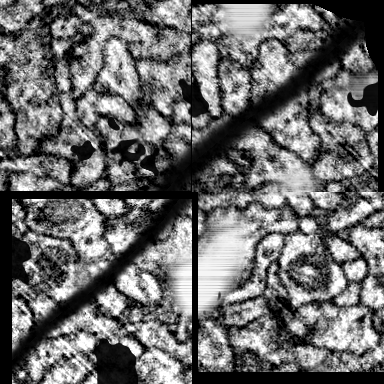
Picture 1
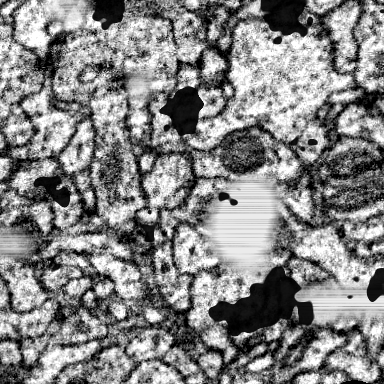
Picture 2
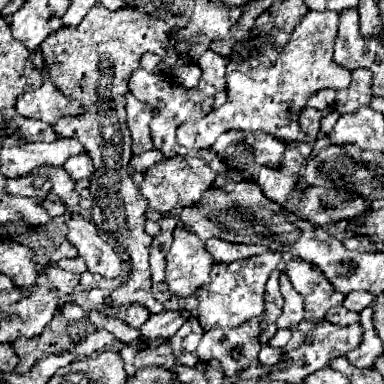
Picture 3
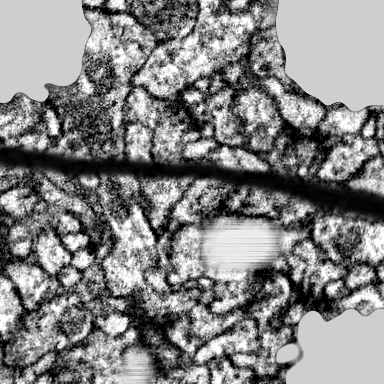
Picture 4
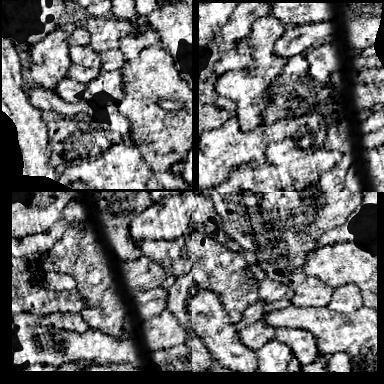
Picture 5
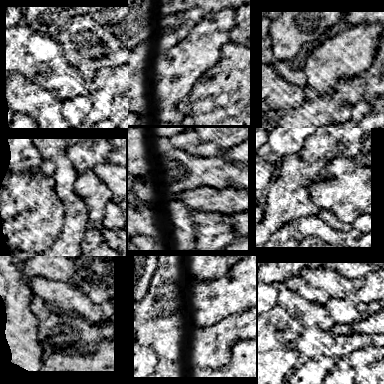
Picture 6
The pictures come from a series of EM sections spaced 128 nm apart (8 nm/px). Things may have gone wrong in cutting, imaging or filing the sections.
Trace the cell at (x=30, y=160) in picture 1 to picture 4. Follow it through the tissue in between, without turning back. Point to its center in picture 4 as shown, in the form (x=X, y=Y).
(x=51, y=125)

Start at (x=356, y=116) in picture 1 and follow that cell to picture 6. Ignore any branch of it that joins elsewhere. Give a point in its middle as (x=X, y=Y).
(x=286, y=138)

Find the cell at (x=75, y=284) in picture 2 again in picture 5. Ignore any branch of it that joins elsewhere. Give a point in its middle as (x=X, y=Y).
(x=50, y=59)

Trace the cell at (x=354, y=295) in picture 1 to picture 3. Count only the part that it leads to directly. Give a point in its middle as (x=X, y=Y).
(x=339, y=316)

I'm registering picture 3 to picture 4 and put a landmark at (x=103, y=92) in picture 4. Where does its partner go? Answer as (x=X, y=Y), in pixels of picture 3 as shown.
(x=105, y=73)

